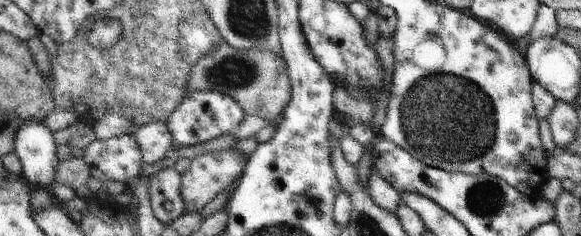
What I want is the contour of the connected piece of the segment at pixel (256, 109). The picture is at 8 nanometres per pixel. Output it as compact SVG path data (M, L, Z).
M222 41L219 47L201 58L192 68L184 98L194 92L219 92L236 100L245 114L260 116L271 124L276 123L291 99L291 82L283 56L263 50L238 50Z

